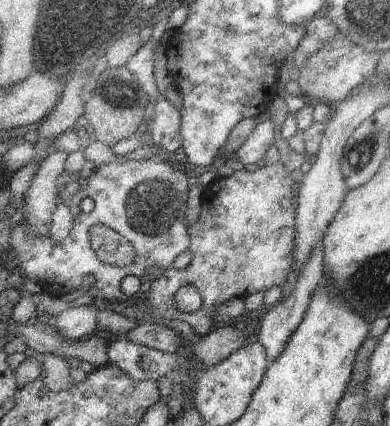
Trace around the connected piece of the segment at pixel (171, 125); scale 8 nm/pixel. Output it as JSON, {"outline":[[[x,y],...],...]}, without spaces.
{"outline":[[[166,98],[149,106],[148,120],[151,120],[151,132],[146,136],[151,136],[148,143],[161,146],[167,152],[175,152],[181,146],[181,121],[180,112]]]}

